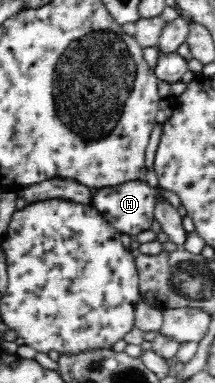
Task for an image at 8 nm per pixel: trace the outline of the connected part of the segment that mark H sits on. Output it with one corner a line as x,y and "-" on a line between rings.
132,179
126,181
126,183
92,189
90,201
88,201
92,204
92,207
102,214
104,220
112,224
119,232
127,233
129,236
136,236
141,231
150,229
157,202
155,188
150,187
146,180
140,179

